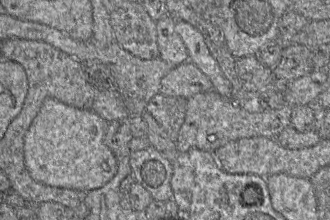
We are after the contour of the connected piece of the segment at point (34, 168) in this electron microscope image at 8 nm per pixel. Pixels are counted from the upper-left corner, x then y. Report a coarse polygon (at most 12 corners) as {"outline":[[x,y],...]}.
{"outline":[[46,98],[24,137],[30,176],[85,192],[118,170],[92,109]]}

